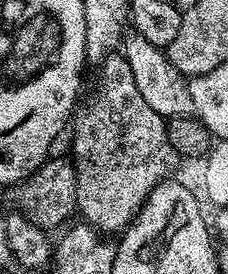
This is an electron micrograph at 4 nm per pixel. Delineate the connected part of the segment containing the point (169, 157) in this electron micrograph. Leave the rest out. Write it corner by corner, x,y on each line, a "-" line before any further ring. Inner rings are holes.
112,53
98,64
97,71
99,88
96,89
91,104
84,109
83,116
74,120
75,132
71,135
70,154
78,160
75,176
79,188
75,194
75,205
78,214
83,214
82,222
86,226
94,227
100,233
119,233
134,221
135,214
141,210
149,193
170,176
167,174
181,163
181,157
175,152
173,145
169,145
167,120
153,113
145,97
141,97
137,90
137,81
133,81
133,69
129,69
129,61
122,54

